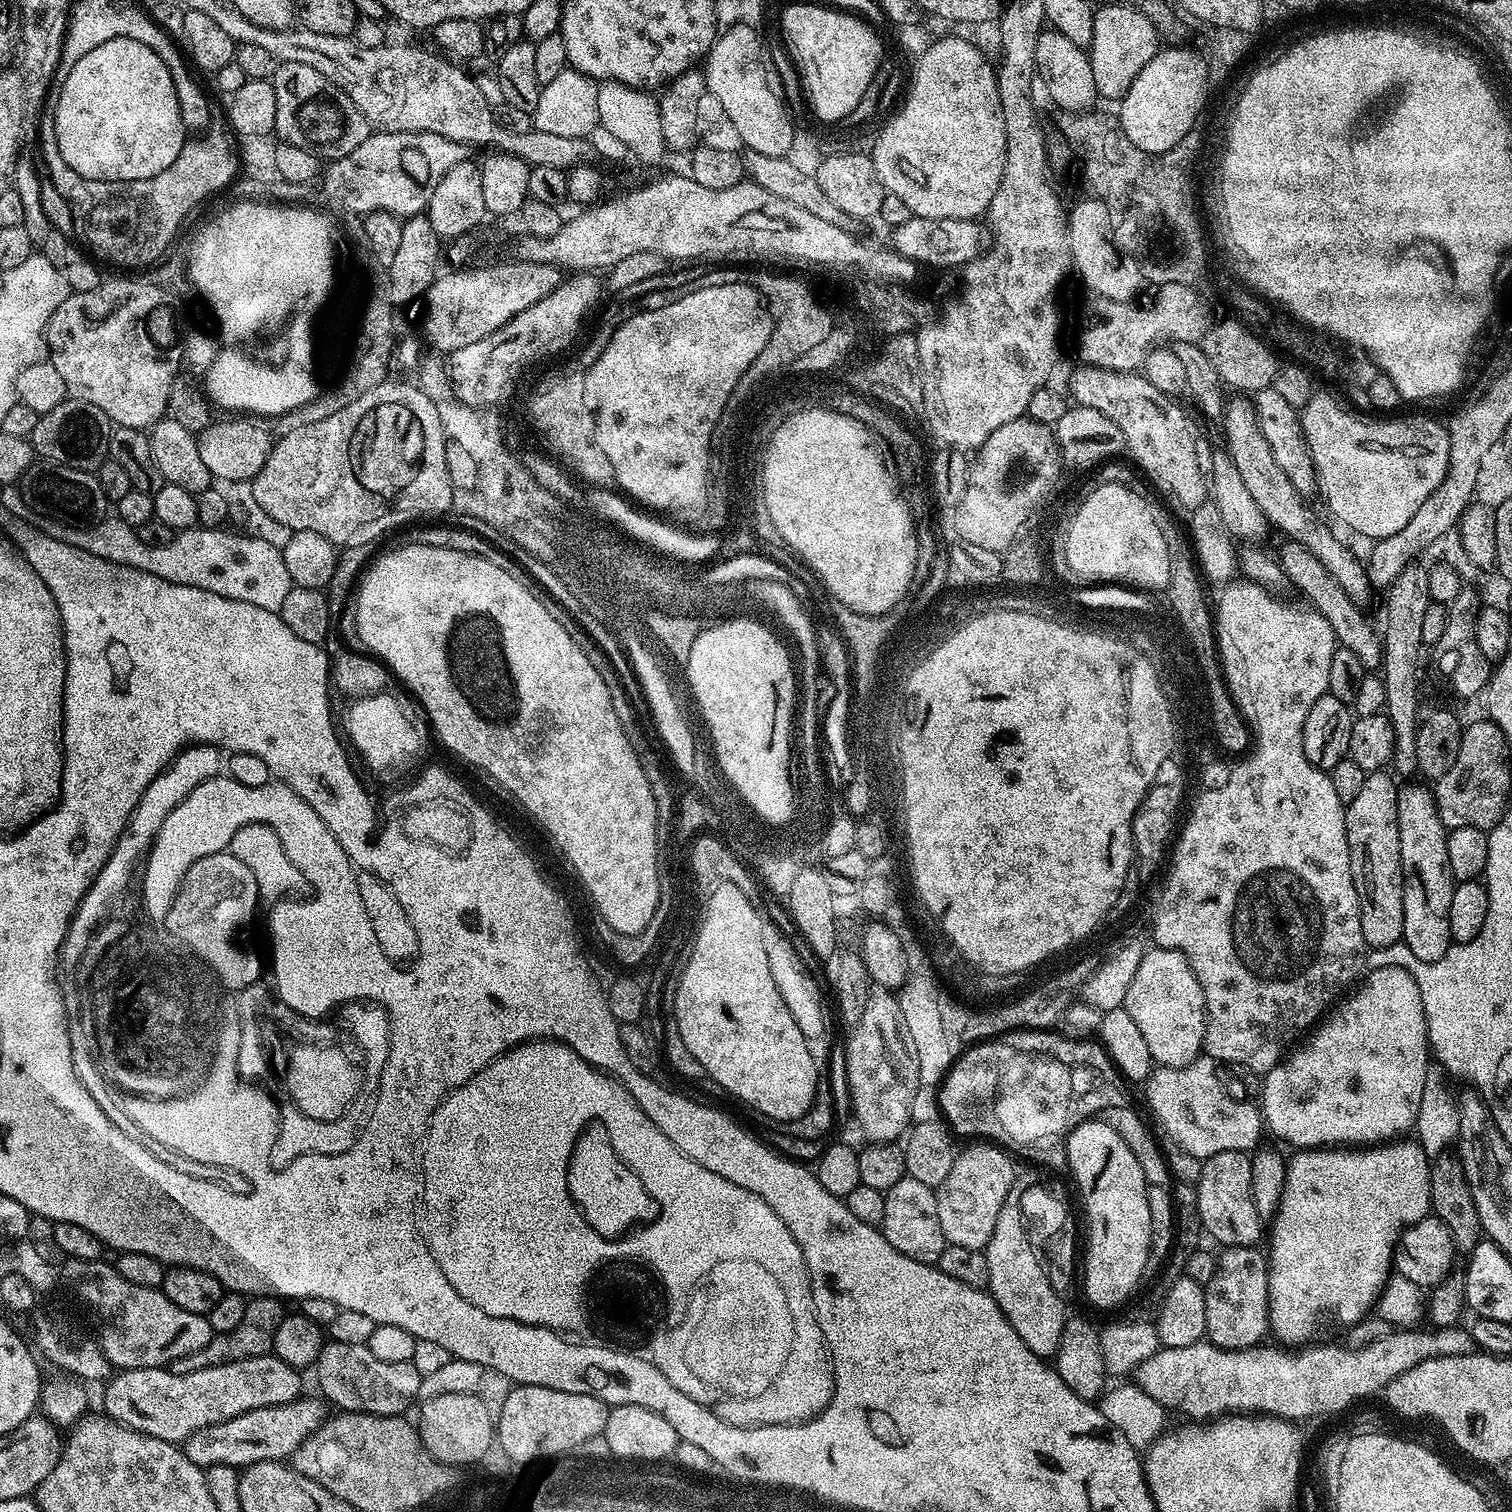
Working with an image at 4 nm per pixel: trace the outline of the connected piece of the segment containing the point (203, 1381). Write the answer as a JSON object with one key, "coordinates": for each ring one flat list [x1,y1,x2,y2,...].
{"coordinates":[[275,1354,246,1358,242,1362,226,1362,222,1366,210,1366,206,1370,194,1370,190,1374,174,1374,167,1367,126,1368,117,1371,107,1381,108,1389,104,1392,103,1411,110,1419,117,1420,125,1428,132,1428,135,1432,176,1444,187,1440,190,1434,206,1426,214,1426,230,1418,238,1418,238,1414,246,1414,262,1406,278,1406,291,1400,301,1399,300,1376,301,1373,297,1369,282,1362]]}

